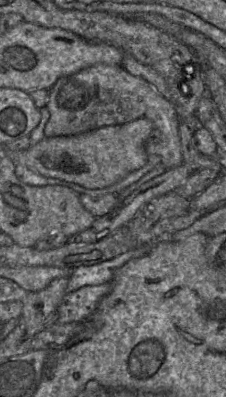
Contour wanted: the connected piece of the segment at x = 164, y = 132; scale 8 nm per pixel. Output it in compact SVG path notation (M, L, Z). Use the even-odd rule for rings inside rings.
M98 64L85 68L60 77L48 91L46 108L50 117L44 129L45 137L77 135L146 118L154 124L152 135L146 143L148 156L161 157L167 169L184 162L179 135L180 117L175 106L150 83L129 74L121 66Z

